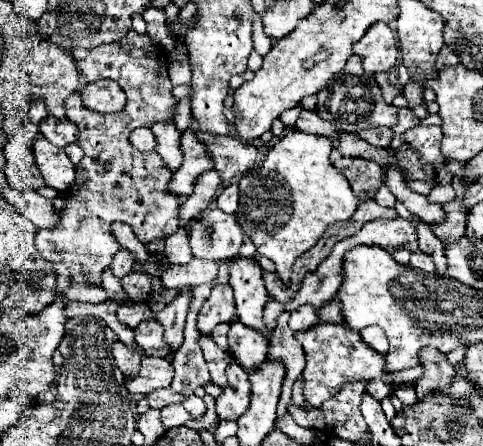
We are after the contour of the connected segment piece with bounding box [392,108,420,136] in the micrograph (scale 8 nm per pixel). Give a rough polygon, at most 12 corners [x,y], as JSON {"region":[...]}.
{"region":[[398,108],[398,122],[394,136],[420,124],[410,108]]}

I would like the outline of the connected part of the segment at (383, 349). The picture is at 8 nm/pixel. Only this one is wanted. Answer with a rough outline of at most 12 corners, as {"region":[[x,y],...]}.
{"region":[[368,326],[360,336],[380,354],[388,352],[382,328]]}

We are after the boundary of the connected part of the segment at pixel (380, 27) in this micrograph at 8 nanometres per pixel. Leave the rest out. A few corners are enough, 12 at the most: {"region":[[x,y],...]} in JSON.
{"region":[[386,22],[352,46],[366,72],[386,72],[398,48]]}

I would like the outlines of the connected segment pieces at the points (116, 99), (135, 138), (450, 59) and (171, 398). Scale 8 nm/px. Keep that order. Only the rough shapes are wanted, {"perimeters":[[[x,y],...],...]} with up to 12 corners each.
{"perimeters":[[[114,80],[80,90],[88,110],[120,112],[126,94]],[[150,128],[134,130],[130,140],[140,152],[158,146]],[[448,46],[440,50],[434,68],[446,68],[460,62]],[[172,388],[156,390],[148,394],[152,408],[182,402],[184,396]]]}

